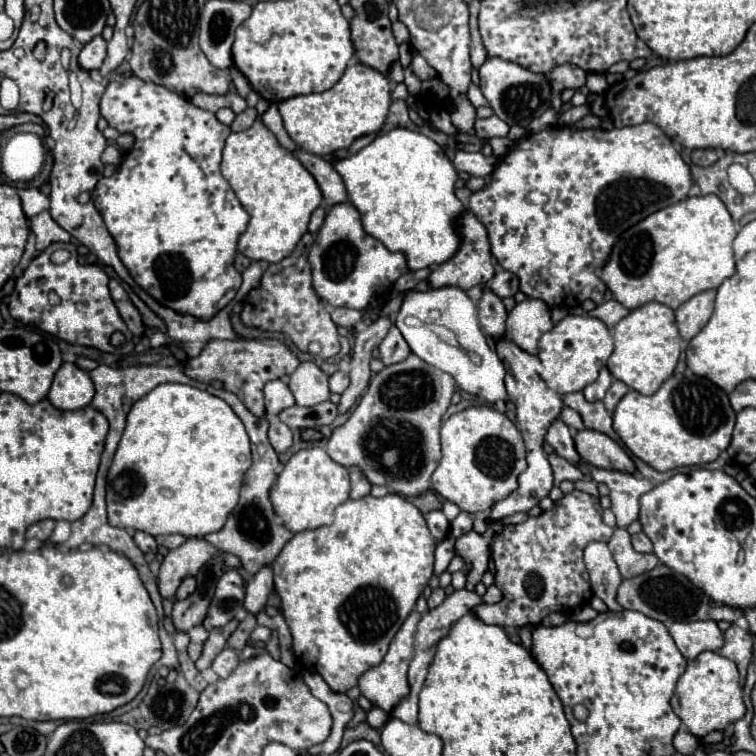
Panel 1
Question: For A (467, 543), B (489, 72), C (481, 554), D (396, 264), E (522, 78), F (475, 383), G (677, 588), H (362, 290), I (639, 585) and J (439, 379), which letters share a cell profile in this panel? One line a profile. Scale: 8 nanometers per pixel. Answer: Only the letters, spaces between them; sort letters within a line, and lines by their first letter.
A C
B E
D H
F
G I
J

